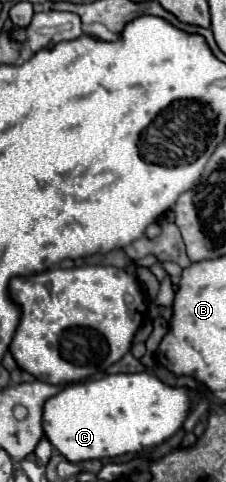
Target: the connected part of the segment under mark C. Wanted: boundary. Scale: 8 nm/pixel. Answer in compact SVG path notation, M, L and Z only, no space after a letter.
M140 371L140 373L118 373L106 375L96 381L76 383L62 389L58 395L50 397L44 405L44 433L50 443L72 463L88 461L88 459L104 459L116 457L124 453L134 453L152 445L160 445L168 437L172 437L190 413L190 391L186 387L170 387L162 383L156 375Z

